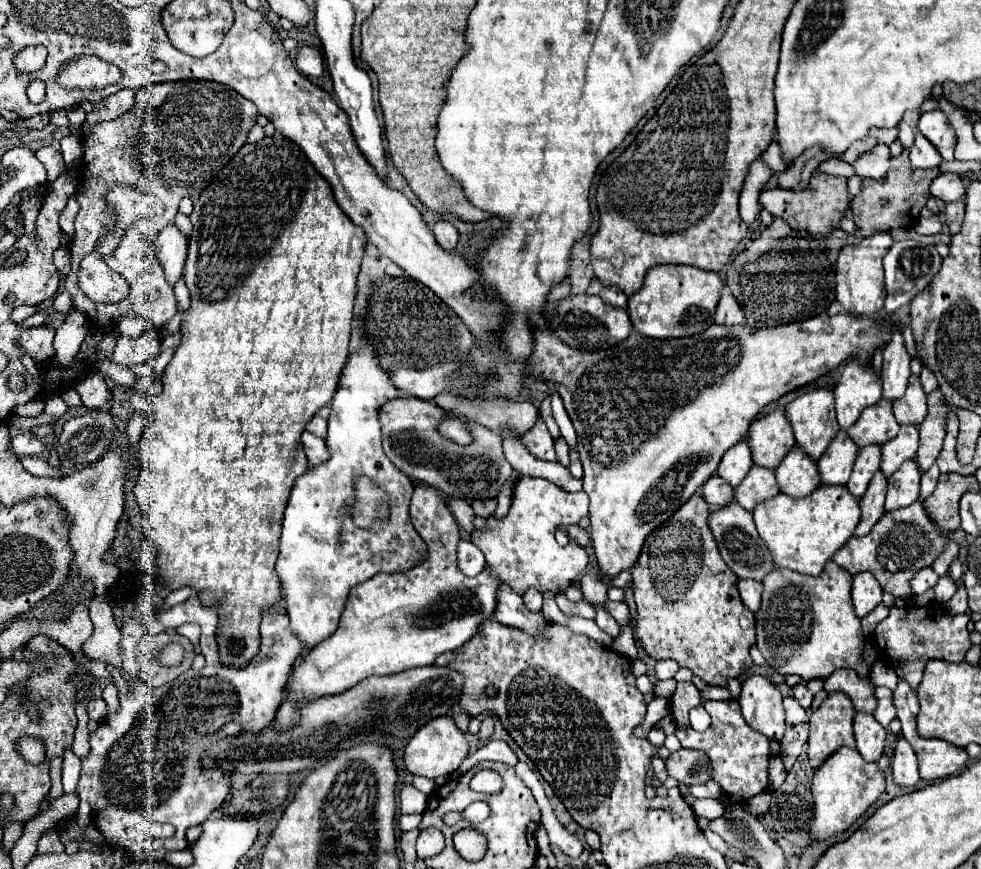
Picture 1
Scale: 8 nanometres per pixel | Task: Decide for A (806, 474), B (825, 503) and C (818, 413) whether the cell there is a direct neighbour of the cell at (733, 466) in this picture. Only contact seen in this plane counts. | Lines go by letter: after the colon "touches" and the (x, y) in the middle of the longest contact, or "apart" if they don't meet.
A: apart
B: apart
C: apart

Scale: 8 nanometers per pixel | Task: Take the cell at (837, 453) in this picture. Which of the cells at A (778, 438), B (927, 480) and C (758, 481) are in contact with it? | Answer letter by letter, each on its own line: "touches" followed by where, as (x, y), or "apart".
A: apart
B: apart
C: apart

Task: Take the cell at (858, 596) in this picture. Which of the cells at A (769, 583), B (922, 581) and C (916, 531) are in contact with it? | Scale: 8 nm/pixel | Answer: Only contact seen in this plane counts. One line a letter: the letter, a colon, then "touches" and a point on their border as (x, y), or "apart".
A: touches (851, 599)
B: apart
C: touches (872, 576)

